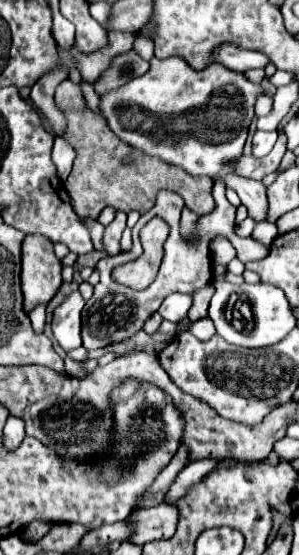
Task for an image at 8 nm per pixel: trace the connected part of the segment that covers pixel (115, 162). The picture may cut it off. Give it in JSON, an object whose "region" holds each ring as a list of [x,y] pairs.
{"region":[[[63,80],[57,86],[55,104],[57,108],[61,108],[61,112],[67,118],[67,134],[63,138],[77,152],[73,170],[65,180],[65,188],[71,198],[73,210],[81,218],[97,218],[105,206],[113,206],[123,212],[137,210],[143,214],[151,210],[151,206],[155,204],[155,196],[161,190],[177,192],[185,200],[185,206],[199,216],[215,208],[211,198],[211,188],[213,188],[211,178],[189,176],[181,168],[165,164],[163,160],[157,160],[157,158],[149,158],[129,148],[121,140],[117,140],[117,136],[107,128],[107,124],[87,108],[81,88],[75,86],[71,80]]]}

